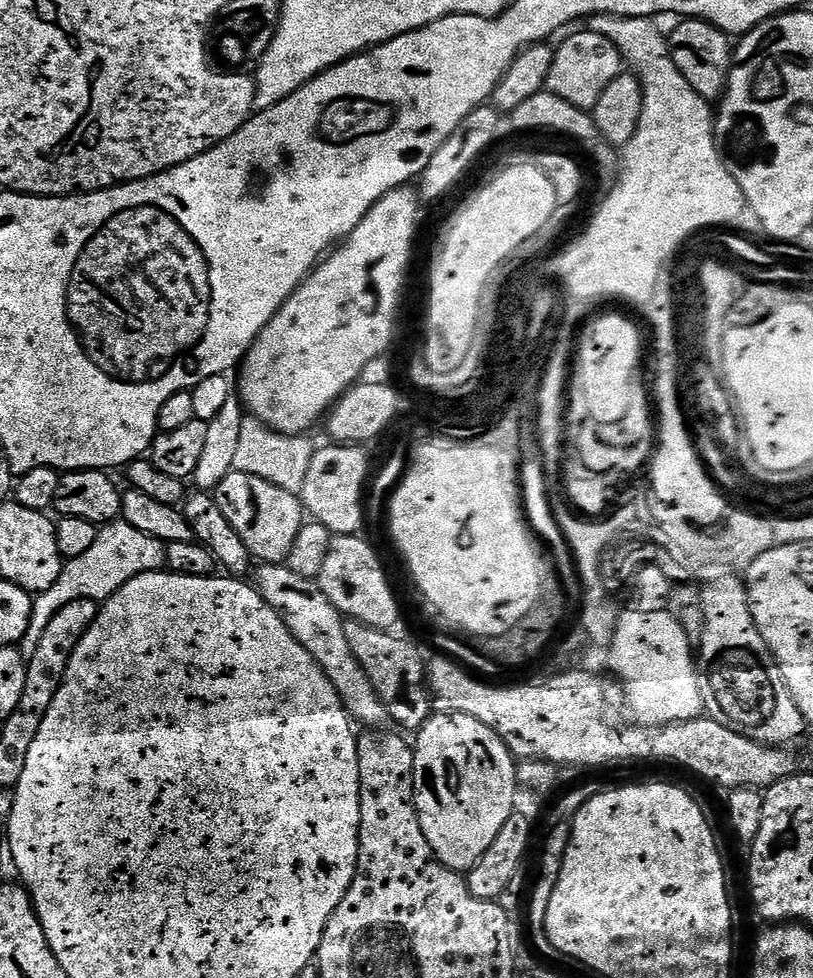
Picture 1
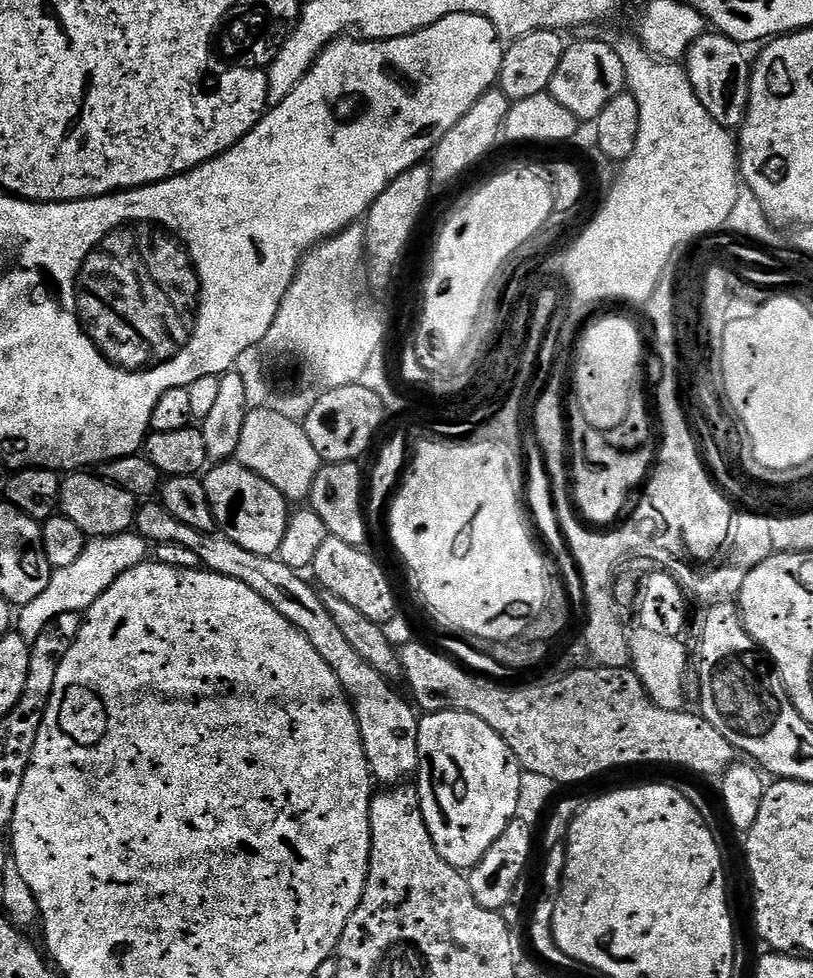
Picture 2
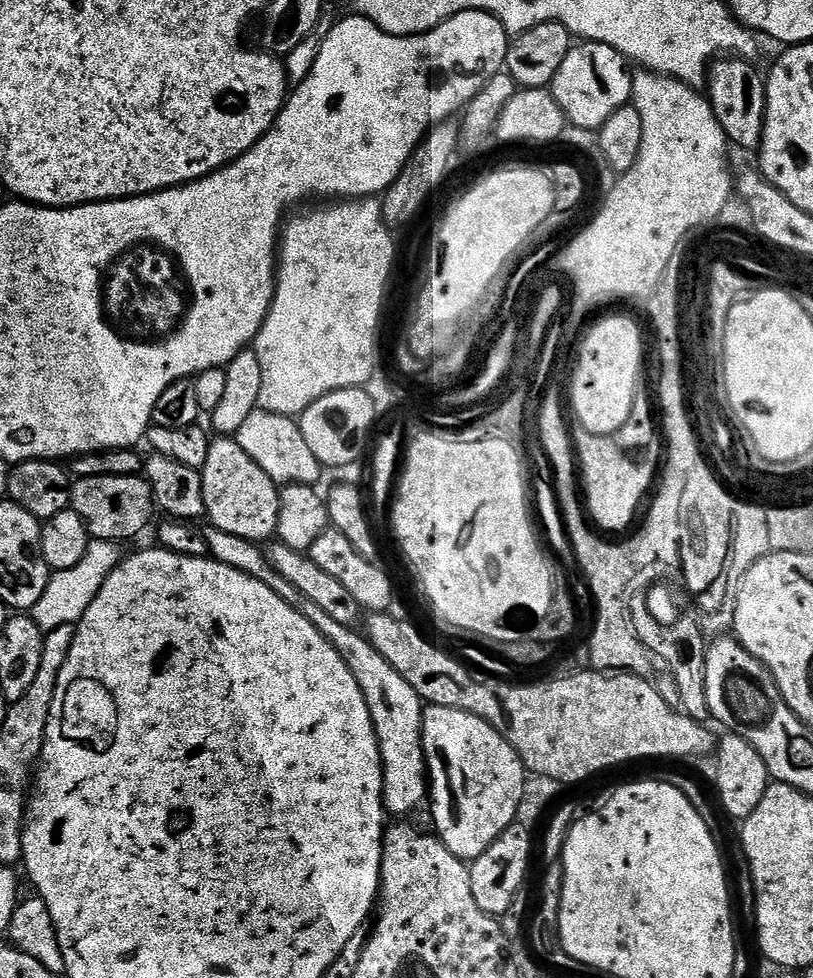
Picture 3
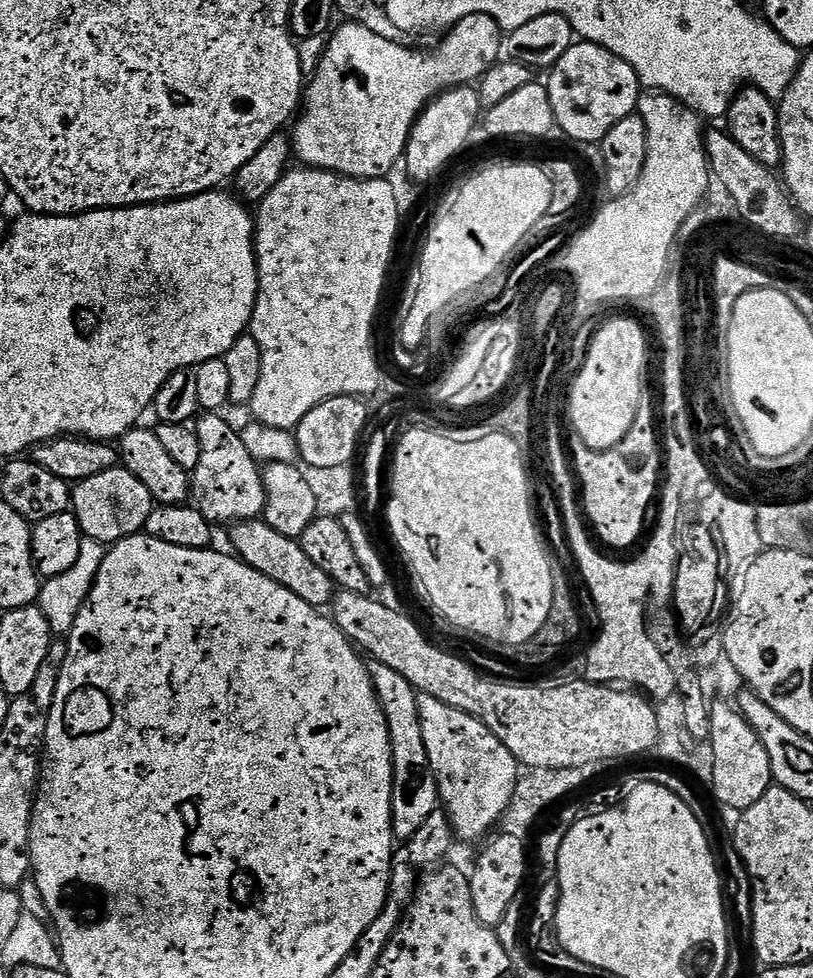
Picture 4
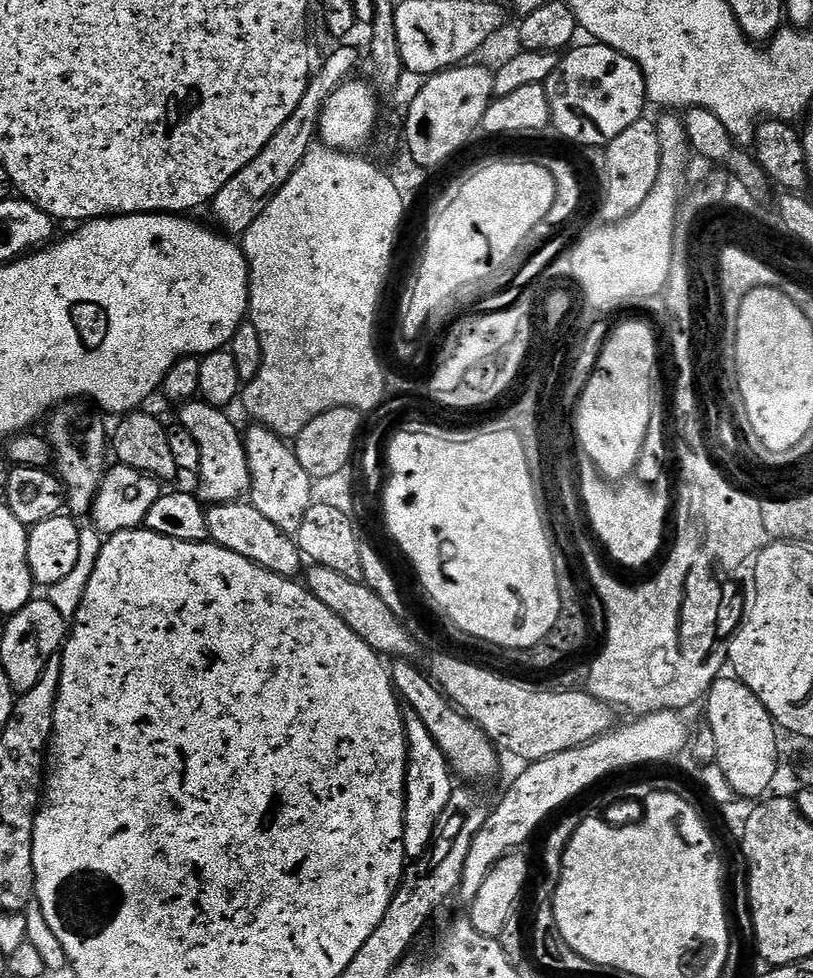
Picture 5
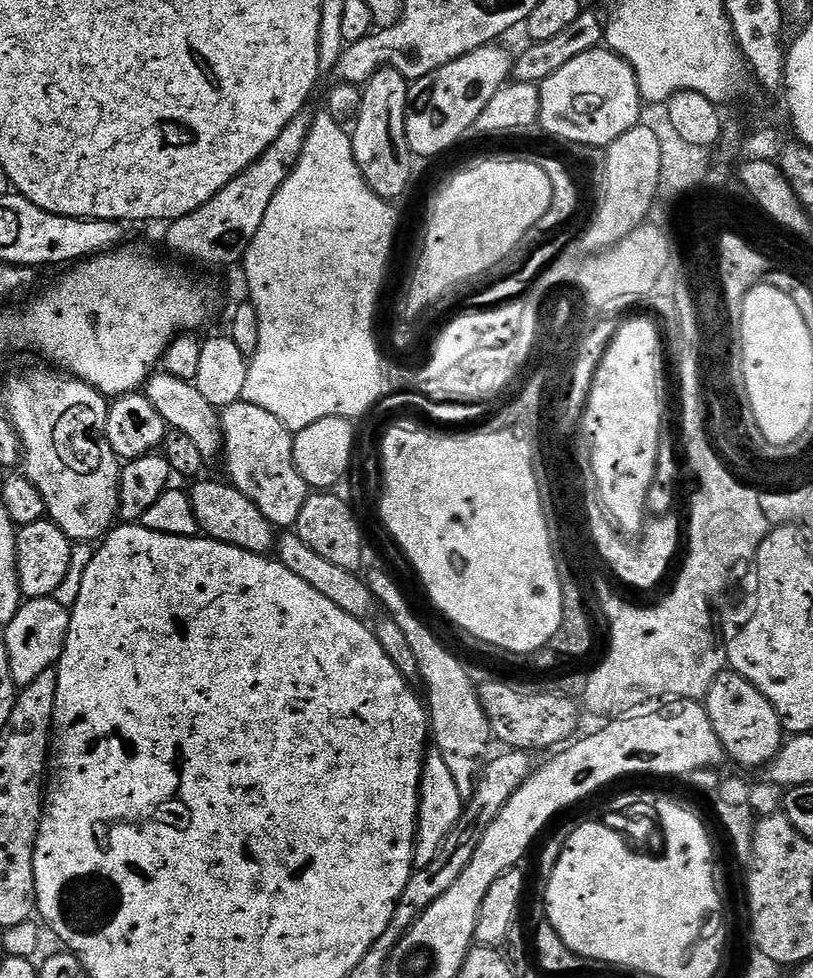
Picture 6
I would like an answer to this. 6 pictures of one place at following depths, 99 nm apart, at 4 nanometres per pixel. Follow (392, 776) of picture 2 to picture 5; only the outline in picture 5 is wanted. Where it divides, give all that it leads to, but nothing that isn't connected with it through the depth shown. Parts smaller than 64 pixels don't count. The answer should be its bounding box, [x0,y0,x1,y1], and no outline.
[404,711,454,861]

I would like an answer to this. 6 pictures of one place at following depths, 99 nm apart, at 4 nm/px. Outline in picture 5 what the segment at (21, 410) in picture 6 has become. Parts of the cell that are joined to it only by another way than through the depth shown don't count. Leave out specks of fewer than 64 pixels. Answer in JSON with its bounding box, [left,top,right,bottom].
[46,402,110,518]

